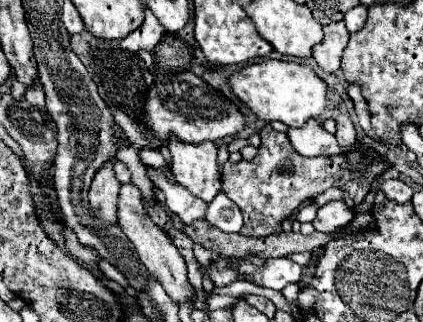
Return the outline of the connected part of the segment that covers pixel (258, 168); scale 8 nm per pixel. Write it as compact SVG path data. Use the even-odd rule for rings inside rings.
M265 125L261 147L253 161L223 163L223 193L243 213L243 227L239 233L247 237L267 237L281 233L281 223L289 219L299 205L311 201L329 187L339 187L349 193L355 203L361 203L369 193L373 179L387 169L387 163L371 159L365 151L351 151L333 157L303 157L293 151L285 133L277 133L271 125Z

